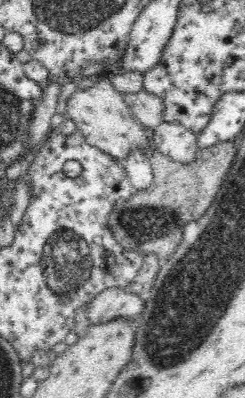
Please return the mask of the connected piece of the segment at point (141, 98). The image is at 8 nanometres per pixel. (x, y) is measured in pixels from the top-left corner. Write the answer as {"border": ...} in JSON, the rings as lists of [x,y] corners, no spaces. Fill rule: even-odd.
{"border":[[[144,91],[123,93],[122,99],[130,113],[144,126],[154,126],[163,122],[161,99]]]}

